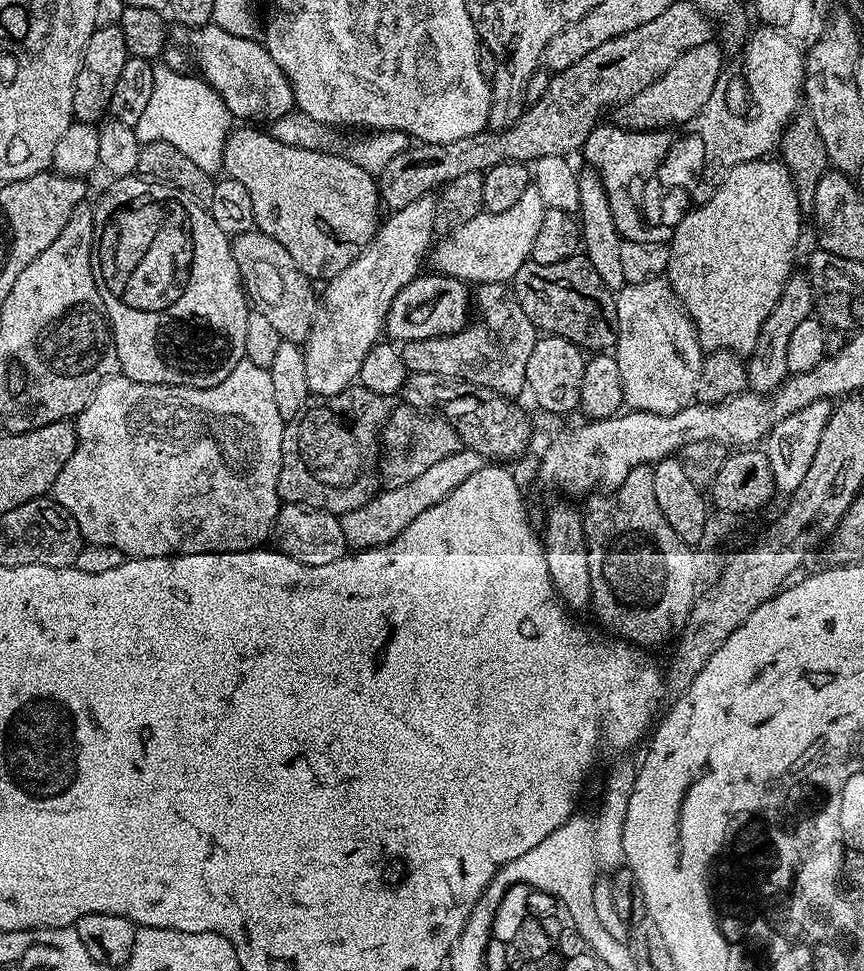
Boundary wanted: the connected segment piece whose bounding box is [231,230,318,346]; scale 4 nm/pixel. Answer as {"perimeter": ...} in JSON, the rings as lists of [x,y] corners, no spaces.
{"perimeter":[[[259,230],[233,236],[231,242],[240,283],[244,285],[251,307],[261,312],[274,325],[281,341],[303,345],[318,303],[317,289],[316,292],[312,289],[315,288],[313,281],[301,270],[298,262],[290,258],[290,253],[286,251],[286,246],[282,246],[282,242],[274,242],[274,238],[265,236]]]}

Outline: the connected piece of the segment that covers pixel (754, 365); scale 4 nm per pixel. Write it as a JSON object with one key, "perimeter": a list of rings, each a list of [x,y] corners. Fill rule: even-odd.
{"perimeter":[[[793,274],[789,276],[774,310],[770,310],[770,318],[766,318],[766,322],[762,322],[762,330],[758,330],[758,338],[752,355],[746,360],[751,391],[771,394],[788,379],[790,373],[786,366],[786,349],[790,343],[790,337],[794,335],[794,329],[803,320],[809,319],[813,312],[812,291],[807,275]]]}

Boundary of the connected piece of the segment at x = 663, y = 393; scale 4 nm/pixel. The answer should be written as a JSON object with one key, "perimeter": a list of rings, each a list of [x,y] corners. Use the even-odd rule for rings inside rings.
{"perimeter":[[[664,278],[637,284],[625,283],[624,287],[615,293],[615,298],[616,347],[614,355],[618,362],[618,374],[622,374],[622,394],[625,405],[634,412],[649,412],[658,416],[678,414],[678,410],[682,410],[696,400],[698,374],[704,361],[692,319],[680,305],[676,291]]]}

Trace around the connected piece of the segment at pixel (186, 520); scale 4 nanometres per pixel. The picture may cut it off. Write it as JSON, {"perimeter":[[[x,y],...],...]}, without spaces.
{"perimeter":[[[240,360],[238,366],[234,366],[234,370],[230,370],[230,375],[227,378],[222,378],[222,382],[218,382],[218,386],[210,386],[209,388],[187,388],[177,384],[143,384],[142,382],[134,382],[123,374],[117,374],[108,377],[97,386],[95,394],[90,398],[87,406],[80,411],[79,416],[75,417],[74,423],[76,426],[76,449],[74,454],[70,454],[70,462],[66,462],[66,466],[62,466],[62,474],[58,474],[50,496],[72,515],[74,522],[78,522],[78,530],[83,534],[87,543],[114,546],[114,550],[118,550],[126,558],[154,558],[155,556],[170,556],[186,552],[248,552],[252,548],[261,547],[267,541],[264,539],[269,539],[272,536],[272,526],[282,507],[282,501],[278,494],[278,474],[282,466],[282,438],[286,421],[282,418],[282,414],[278,414],[278,406],[274,403],[274,382],[270,382],[267,368],[254,366],[254,362],[249,360]]]}

